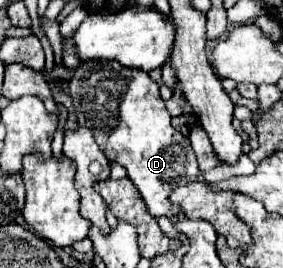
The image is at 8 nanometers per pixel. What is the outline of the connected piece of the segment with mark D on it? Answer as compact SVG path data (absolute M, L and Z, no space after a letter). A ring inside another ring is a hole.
M80 62L68 84L78 122L94 132L96 144L108 160L126 168L150 214L154 218L176 218L180 210L168 196L180 184L190 182L182 172L194 172L194 178L198 178L200 170L190 140L170 124L172 116L160 98L160 86L148 72L132 70L118 62Z

